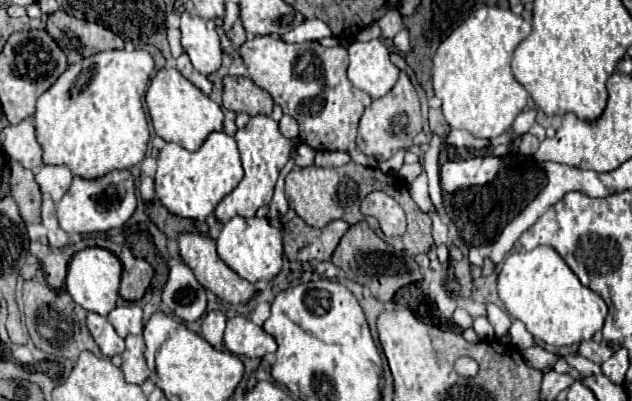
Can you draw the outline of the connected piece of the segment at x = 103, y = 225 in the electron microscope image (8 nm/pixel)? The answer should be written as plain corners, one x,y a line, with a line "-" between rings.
115,169
99,179
73,177
69,191
57,203
57,219
63,231
67,233
99,233
121,227
137,207
135,179
129,169

